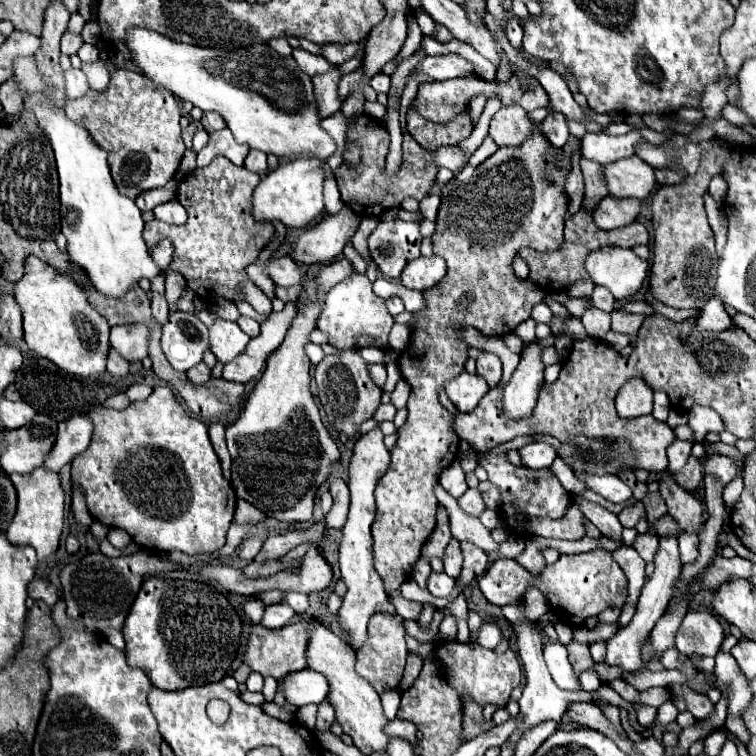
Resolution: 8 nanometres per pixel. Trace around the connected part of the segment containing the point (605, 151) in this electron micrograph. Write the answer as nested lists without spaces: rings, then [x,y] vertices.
[[[628,132],[624,136],[610,134],[586,134],[582,138],[582,156],[598,164],[608,164],[610,160],[628,158],[634,154],[634,144],[644,140],[638,132]]]

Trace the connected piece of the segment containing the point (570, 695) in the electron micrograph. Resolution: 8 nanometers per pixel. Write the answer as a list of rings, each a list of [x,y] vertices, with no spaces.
[[[520,600],[520,602],[514,602],[514,604],[508,604],[501,608],[504,618],[514,626],[516,630],[516,636],[518,636],[518,654],[522,658],[522,664],[524,664],[524,674],[526,674],[526,692],[522,694],[522,698],[518,700],[520,702],[520,714],[522,714],[522,722],[516,726],[516,730],[512,732],[512,736],[508,738],[508,742],[512,746],[516,746],[520,742],[520,738],[534,726],[542,724],[542,722],[548,722],[548,720],[562,720],[562,716],[566,714],[568,706],[570,704],[576,704],[576,702],[590,702],[592,696],[584,690],[580,692],[568,692],[568,690],[560,690],[548,668],[546,668],[546,662],[544,662],[544,656],[542,656],[542,648],[544,648],[544,638],[542,638],[542,632],[538,630],[536,622],[528,620],[526,618],[526,602]]]

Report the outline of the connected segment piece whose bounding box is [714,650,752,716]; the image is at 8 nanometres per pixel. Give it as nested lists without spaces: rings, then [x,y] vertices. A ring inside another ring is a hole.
[[[722,650],[718,652],[714,674],[718,676],[720,690],[728,690],[728,694],[730,694],[728,714],[740,716],[740,712],[748,706],[748,700],[752,694],[748,690],[748,680],[746,680],[746,676],[740,674],[740,668],[738,668],[736,660],[732,658],[732,654],[726,654]]]

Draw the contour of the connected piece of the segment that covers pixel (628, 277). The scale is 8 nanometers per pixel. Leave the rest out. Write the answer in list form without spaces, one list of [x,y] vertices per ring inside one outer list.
[[[600,248],[598,252],[590,252],[586,260],[586,270],[590,270],[590,278],[598,286],[606,286],[614,298],[630,298],[634,296],[648,274],[648,262],[638,258],[630,248]]]

